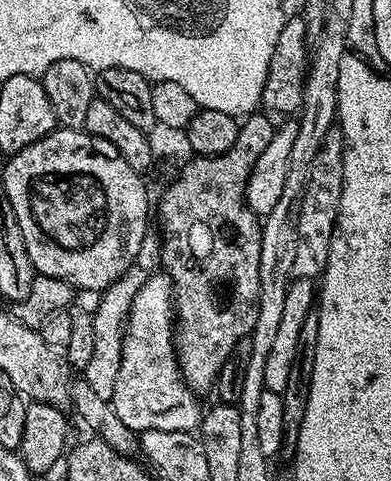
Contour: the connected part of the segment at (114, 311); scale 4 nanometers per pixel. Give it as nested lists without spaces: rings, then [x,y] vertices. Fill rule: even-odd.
[[[148,236],[138,253],[137,263],[120,280],[116,280],[106,290],[101,291],[98,307],[93,307],[94,327],[96,328],[96,349],[92,351],[92,360],[88,360],[84,377],[89,387],[106,401],[111,401],[116,392],[116,376],[120,373],[120,356],[122,355],[122,335],[124,319],[127,317],[130,304],[136,292],[145,284],[147,272],[154,272],[160,266],[160,242],[157,237]],[[142,270],[146,270],[145,272]]]

